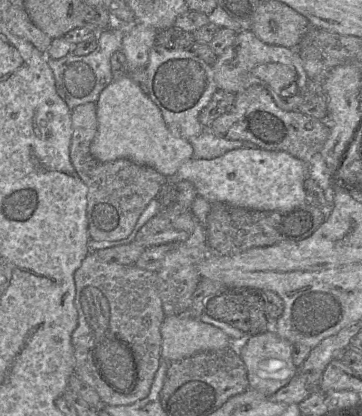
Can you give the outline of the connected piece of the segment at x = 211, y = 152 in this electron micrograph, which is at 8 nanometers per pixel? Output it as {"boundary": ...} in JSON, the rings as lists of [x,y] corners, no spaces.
{"boundary":[[[204,130],[200,135],[189,139],[193,151],[193,158],[214,159],[224,155],[226,152],[239,148],[258,148],[248,141],[227,140],[217,137],[210,130]]]}

